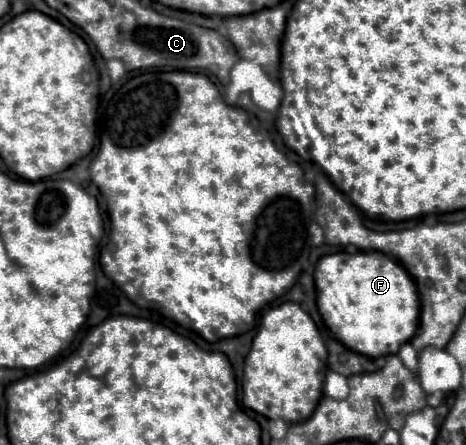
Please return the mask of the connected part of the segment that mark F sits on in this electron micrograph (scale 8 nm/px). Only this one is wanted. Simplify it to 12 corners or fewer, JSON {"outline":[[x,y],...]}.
{"outline":[[385,253],[315,267],[327,327],[365,357],[419,325],[409,273]]}

